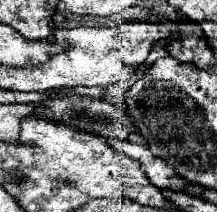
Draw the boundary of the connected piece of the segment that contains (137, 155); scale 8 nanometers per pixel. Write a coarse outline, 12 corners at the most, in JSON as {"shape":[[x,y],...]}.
{"shape":[[108,139],[110,145],[140,161],[156,187],[188,193],[192,183],[146,145]]}

